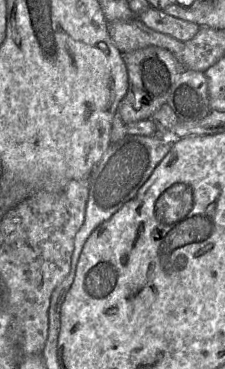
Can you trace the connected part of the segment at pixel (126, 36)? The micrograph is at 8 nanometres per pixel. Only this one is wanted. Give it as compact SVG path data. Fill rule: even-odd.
M138 16L125 21L108 24L109 35L122 54L127 54L148 46L156 46L170 51L182 68L184 43L175 38L154 31L142 23Z

